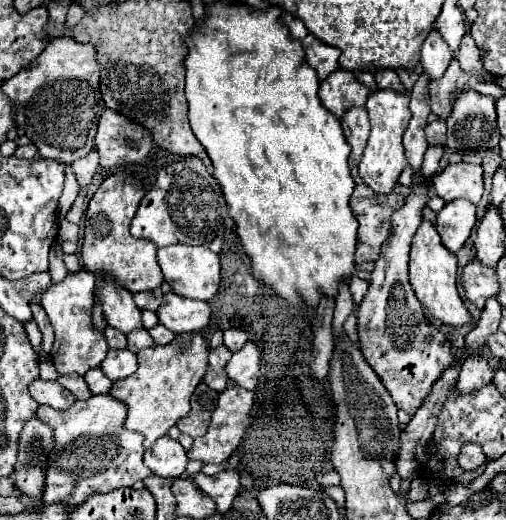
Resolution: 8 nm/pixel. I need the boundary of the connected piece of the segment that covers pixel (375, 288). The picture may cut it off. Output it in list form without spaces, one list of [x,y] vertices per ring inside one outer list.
[[[416,174],[412,194],[408,196],[406,204],[392,214],[390,236],[382,244],[380,258],[372,270],[370,288],[358,306],[358,336],[362,354],[384,382],[396,406],[406,410],[410,416],[428,396],[436,378],[454,362],[454,356],[450,354],[450,342],[424,318],[422,304],[416,298],[408,278],[410,246],[418,226],[422,224],[422,210],[428,198],[430,184],[422,180],[422,174]]]

